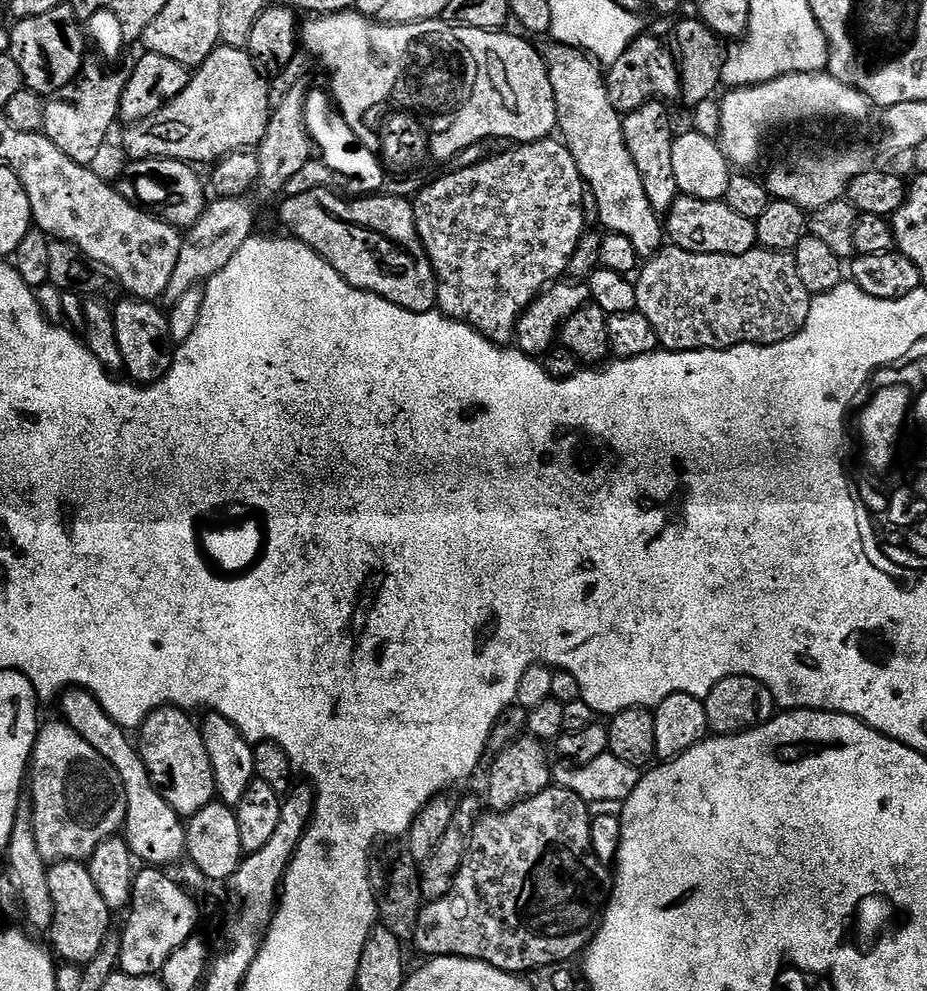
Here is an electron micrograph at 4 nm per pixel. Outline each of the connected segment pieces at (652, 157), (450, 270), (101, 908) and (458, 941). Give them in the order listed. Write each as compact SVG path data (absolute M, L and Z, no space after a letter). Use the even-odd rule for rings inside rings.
M653 102L640 106L638 110L623 117L626 150L630 150L630 158L634 158L634 166L638 166L638 175L642 178L646 198L658 214L667 214L674 206L677 196L681 195L678 182L674 178L673 155L677 133L672 132L672 116L668 113L668 108L667 103Z
M559 139L535 140L529 144L516 144L507 152L501 150L489 160L478 162L469 168L448 170L445 176L437 178L433 184L425 183L414 197L412 209L416 219L416 229L420 235L422 246L432 263L432 269L436 275L436 303L439 311L449 320L457 320L471 326L475 332L480 332L491 344L508 346L513 343L516 323L525 308L536 301L536 297L548 287L555 284L567 273L570 260L574 255L575 247L586 233L584 223L584 211L582 210L582 198L586 194L584 179L580 177L578 166L570 154L570 150Z
M59 860L49 867L48 881L50 898L54 898L54 922L50 929L53 944L51 947L55 955L61 961L64 959L64 962L69 965L89 964L94 954L98 954L102 942L113 927L114 913L106 906L106 898L98 894L98 886L94 886L94 878L90 878L87 863L77 860Z
M549 786L542 794L534 798L524 800L518 806L514 806L505 812L489 811L481 815L477 820L472 838L468 841L468 852L464 856L462 866L454 878L454 886L450 894L446 894L440 900L433 900L425 903L419 909L419 916L416 920L417 930L414 939L414 947L424 955L424 958L437 958L439 956L460 956L463 960L480 960L502 972L513 974L531 974L540 968L551 964L567 965L581 955L596 936L596 930L600 927L602 913L606 907L606 888L610 880L610 872L606 869L605 861L599 860L592 855L592 843L590 842L590 830L592 829L592 816L589 805L578 798L570 790L559 786Z

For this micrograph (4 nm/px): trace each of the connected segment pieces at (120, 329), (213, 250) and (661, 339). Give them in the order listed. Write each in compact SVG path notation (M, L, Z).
M122 300L113 307L112 317L114 334L118 334L118 350L122 350L127 379L141 386L158 382L170 370L174 355L172 335L168 329L168 313L163 307L159 308L159 303L150 300Z
M226 196L213 199L205 207L196 225L187 229L183 237L178 254L178 266L174 266L174 274L170 274L170 286L166 286L164 291L165 301L173 302L182 298L186 290L207 284L210 277L218 274L218 270L222 270L222 266L226 266L226 262L230 262L234 254L238 254L242 242L254 235L255 228L252 227L256 224L256 216L248 202L247 199L238 196Z
M664 246L655 256L643 261L634 283L636 311L654 326L660 348L666 352L701 352L704 348L722 350L740 344L781 344L797 336L806 326L813 297L798 279L793 253L771 252L759 246L746 254L698 254Z

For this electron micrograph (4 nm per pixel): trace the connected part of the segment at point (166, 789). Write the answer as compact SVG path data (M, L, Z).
M165 706L151 712L138 729L142 762L146 762L146 770L150 770L150 778L162 798L182 818L198 814L216 795L210 757L206 755L199 723L188 716L191 715L183 708Z

